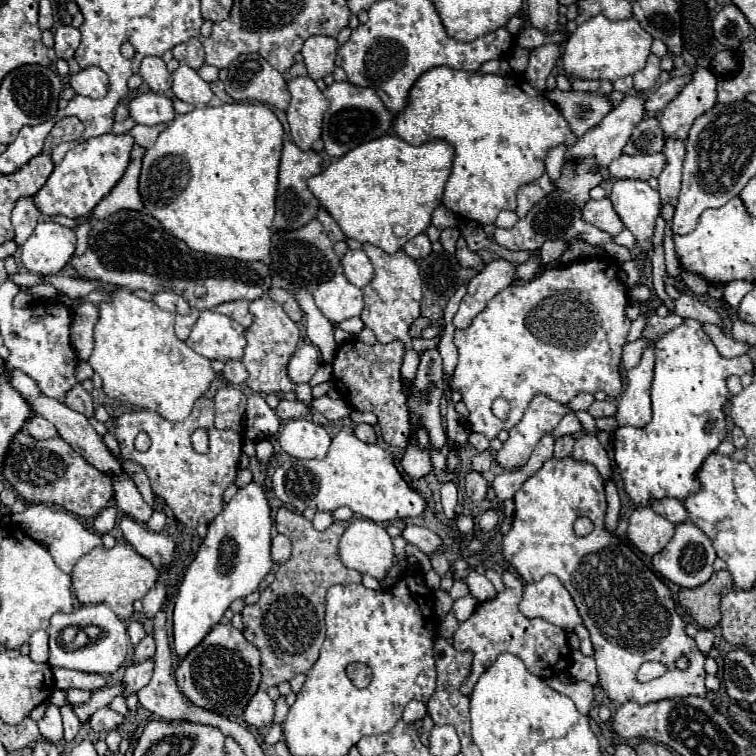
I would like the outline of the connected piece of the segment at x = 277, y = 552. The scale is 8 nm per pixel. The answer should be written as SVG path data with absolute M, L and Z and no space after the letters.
M278 533L272 539L272 559L274 559L274 563L284 563L284 561L290 559L290 555L292 555L292 541L290 541L290 537Z

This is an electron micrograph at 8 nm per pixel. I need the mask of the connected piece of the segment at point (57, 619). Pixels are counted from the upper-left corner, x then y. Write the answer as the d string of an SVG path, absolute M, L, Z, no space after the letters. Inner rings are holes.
M104 603L100 605L80 605L74 613L56 613L50 619L48 627L50 635L50 667L66 667L84 673L114 673L126 659L128 653L128 633L126 625L112 613L112 609ZM78 633L88 633L86 645L76 645L74 639ZM98 635L98 637L94 637Z

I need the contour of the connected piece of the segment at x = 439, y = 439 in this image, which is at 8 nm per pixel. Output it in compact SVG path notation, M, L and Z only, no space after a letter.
M438 349L420 353L420 367L416 373L416 381L412 385L412 395L408 397L408 407L412 425L416 427L418 421L422 421L422 425L430 433L430 445L434 449L446 445L446 435L440 425L440 399L444 387L446 381Z

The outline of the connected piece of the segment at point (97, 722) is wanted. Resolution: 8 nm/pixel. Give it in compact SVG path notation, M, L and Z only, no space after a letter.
M108 707L98 709L98 711L90 717L90 725L92 725L92 729L98 731L98 733L108 733L108 731L116 729L118 725L122 725L122 721L124 721L124 717L122 717L120 713L116 713L116 711L108 709Z

